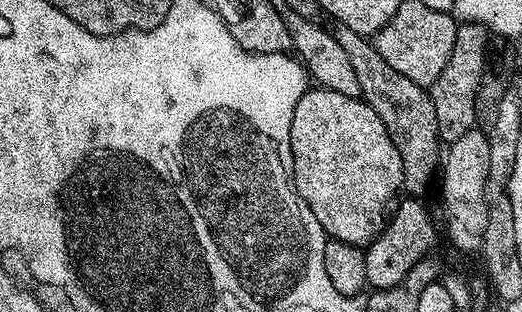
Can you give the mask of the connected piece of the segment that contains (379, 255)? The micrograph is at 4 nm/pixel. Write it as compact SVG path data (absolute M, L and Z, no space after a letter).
M404 197L394 207L385 229L366 247L365 276L368 287L388 290L411 271L413 264L417 264L432 253L431 249L435 246L435 226L431 223L426 208L419 202L422 201L418 197Z

